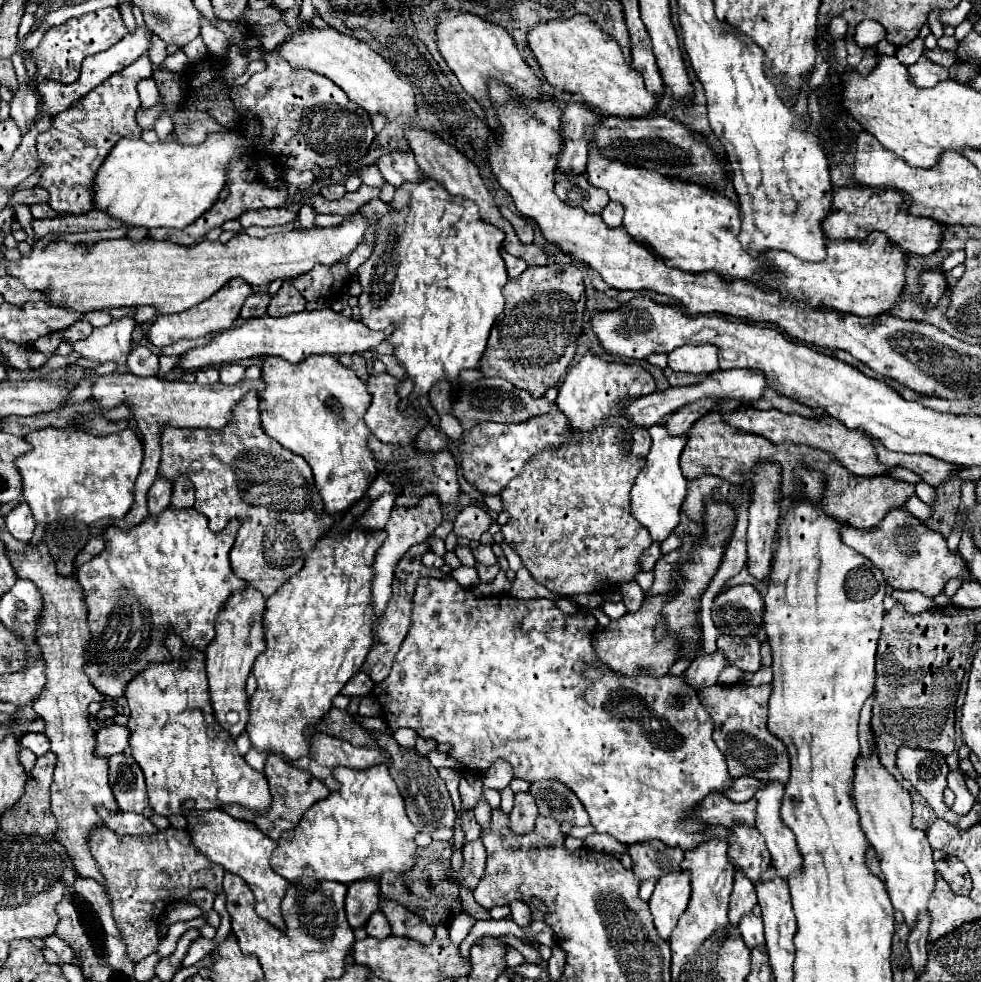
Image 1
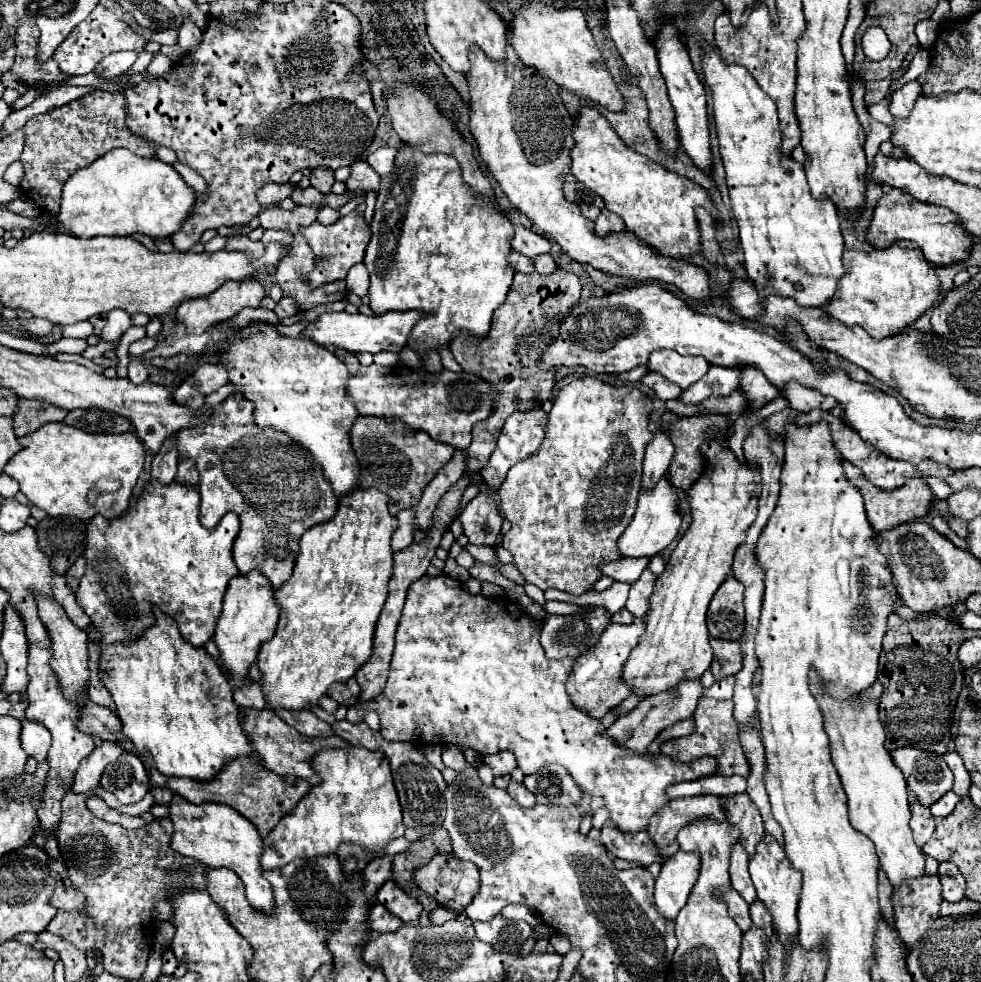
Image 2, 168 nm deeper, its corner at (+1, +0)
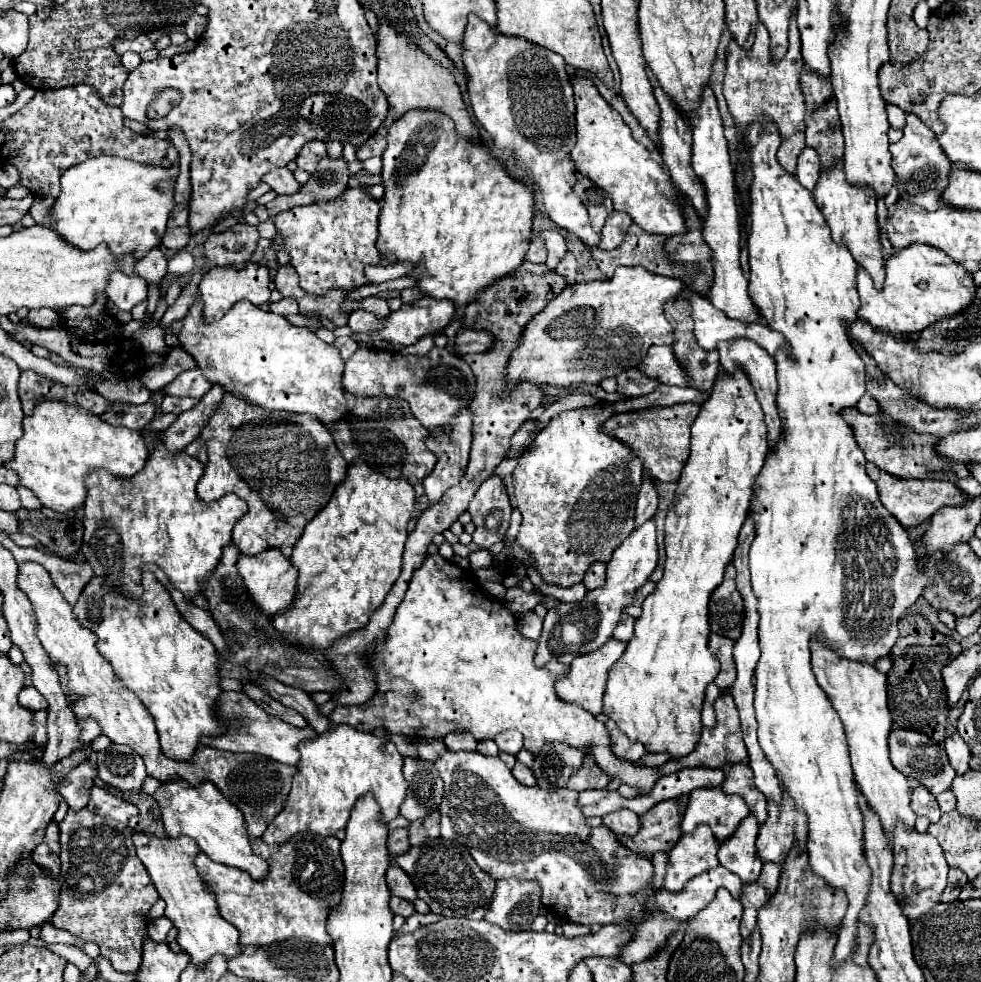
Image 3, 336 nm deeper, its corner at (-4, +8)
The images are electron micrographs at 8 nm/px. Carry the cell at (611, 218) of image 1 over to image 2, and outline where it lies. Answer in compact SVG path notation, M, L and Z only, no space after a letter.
M604 209L604 211L598 215L598 219L596 219L596 231L598 231L598 235L606 235L606 233L610 233L610 231L624 231L624 229L626 229L626 227L624 227L622 219L620 219L618 215L610 213L608 209Z

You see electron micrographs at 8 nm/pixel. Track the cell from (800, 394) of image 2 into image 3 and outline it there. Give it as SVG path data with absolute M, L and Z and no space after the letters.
M757 121L753 127L749 127L747 139L751 143L749 153L751 153L751 165L753 165L753 183L751 183L751 191L749 191L749 199L751 199L751 207L749 207L749 265L751 265L749 297L757 305L759 313L765 317L767 327L771 327L773 331L779 331L785 337L785 343L789 345L789 351L779 347L779 351L775 353L777 383L779 383L777 407L779 407L783 437L779 437L779 443L775 443L775 451L769 451L767 461L763 465L763 471L755 479L755 495L753 495L753 501L751 501L751 507L749 507L749 515L755 521L755 539L753 539L751 549L749 549L749 561L751 561L751 583L753 583L753 591L755 591L755 597L757 597L757 611L759 611L759 647L761 647L761 659L755 667L755 681L757 681L755 683L755 687L757 687L757 691L755 691L755 711L757 711L757 723L759 723L761 749L765 751L767 759L777 769L779 781L791 793L791 797L795 799L797 809L805 811L805 815L809 817L807 851L809 851L809 865L811 865L813 873L823 877L831 887L843 889L847 893L849 909L847 909L847 915L843 919L843 927L839 931L839 941L837 941L837 947L835 947L835 961L843 961L855 949L857 921L859 921L859 911L865 905L867 891L871 887L871 869L869 869L865 853L863 853L863 815L861 815L859 805L857 805L857 789L855 789L855 779L853 779L853 771L851 771L851 759L849 759L849 751L847 751L845 731L843 731L839 715L831 707L823 689L819 689L815 675L811 671L809 639L817 637L827 647L837 651L841 657L857 659L857 661L865 661L865 663L875 663L879 657L889 655L891 647L895 645L895 641L899 637L899 633L897 633L899 617L923 595L925 587L931 585L931 579L927 579L927 575L923 575L919 571L917 553L913 549L913 543L911 543L907 531L883 507L879 493L877 493L877 485L865 473L867 459L865 459L863 451L859 449L851 427L847 425L847 421L841 419L841 411L847 409L847 407L855 407L857 401L865 395L865 365L863 365L861 357L857 355L857 351L851 343L851 337L849 337L849 323L853 323L857 319L857 311L861 307L859 295L857 295L857 263L851 257L851 253L847 251L847 247L839 247L839 245L833 243L831 231L829 231L821 211L817 209L811 193L797 181L795 175L787 173L777 163L775 153L781 145L781 137L779 137L775 125L771 123L771 129L765 129L763 123Z

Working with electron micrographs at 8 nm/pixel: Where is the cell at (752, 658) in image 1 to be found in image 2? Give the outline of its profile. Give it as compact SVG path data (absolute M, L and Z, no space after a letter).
M710 639L710 645L714 649L712 673L716 679L722 679L724 675L736 675L736 671L742 669L742 651L738 641Z

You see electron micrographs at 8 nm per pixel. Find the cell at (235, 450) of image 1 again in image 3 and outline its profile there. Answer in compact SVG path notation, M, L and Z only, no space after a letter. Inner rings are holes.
M225 393L221 407L213 413L201 437L207 443L209 461L197 483L197 495L201 501L211 503L221 499L223 493L235 493L249 505L247 515L233 527L233 543L245 555L277 547L289 557L303 527L327 505L337 483L345 479L347 461L315 415L265 411ZM253 419L289 421L275 427L249 427Z

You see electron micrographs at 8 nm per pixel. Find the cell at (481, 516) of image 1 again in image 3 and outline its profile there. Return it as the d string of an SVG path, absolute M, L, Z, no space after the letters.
M497 475L489 477L479 487L467 511L471 513L477 527L473 533L473 543L483 549L489 549L493 543L499 543L509 527L513 511L503 479Z

